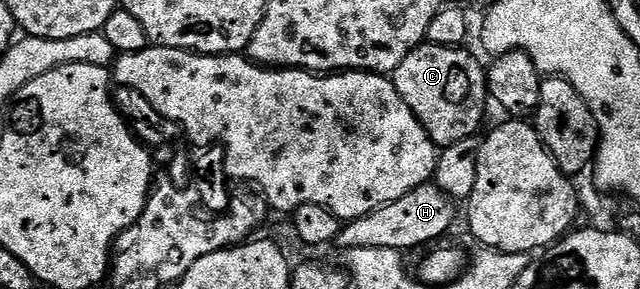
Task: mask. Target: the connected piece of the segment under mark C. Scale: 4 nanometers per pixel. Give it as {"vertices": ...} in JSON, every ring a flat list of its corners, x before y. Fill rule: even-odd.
{"vertices":[[417,46,394,69,392,81,404,104,412,108,435,146,445,148,479,133,478,125,486,114,486,102,488,106,486,70,466,48]]}

